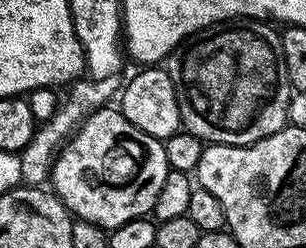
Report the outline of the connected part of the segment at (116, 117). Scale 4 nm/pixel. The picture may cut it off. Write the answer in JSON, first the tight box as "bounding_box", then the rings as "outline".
{"bounding_box":[49,109,171,232],"outline":[[[110,109],[93,110],[82,121],[70,141],[58,151],[54,167],[50,169],[49,181],[53,193],[57,194],[77,221],[91,222],[107,232],[120,224],[128,224],[128,220],[147,217],[153,211],[156,196],[160,196],[160,188],[164,188],[164,180],[171,170],[163,139],[148,136],[148,132],[140,132],[136,124],[122,115],[121,109]]]}

